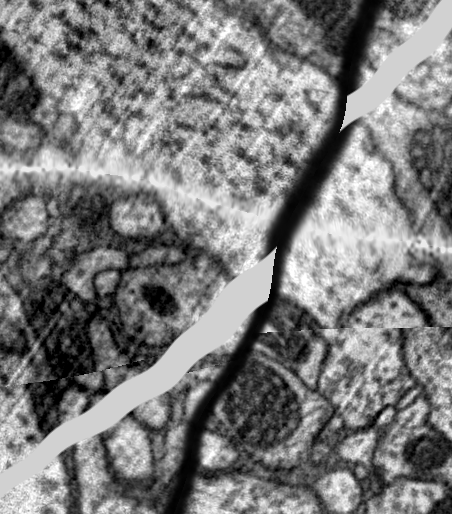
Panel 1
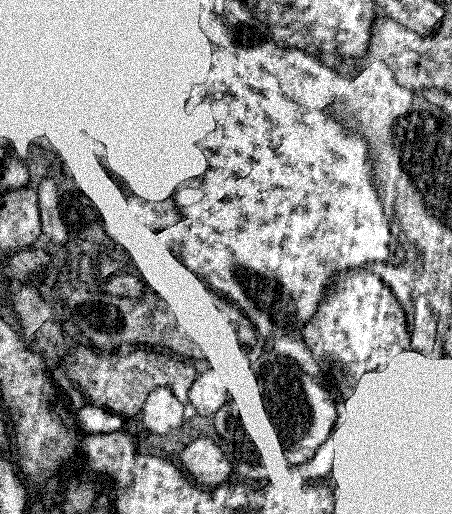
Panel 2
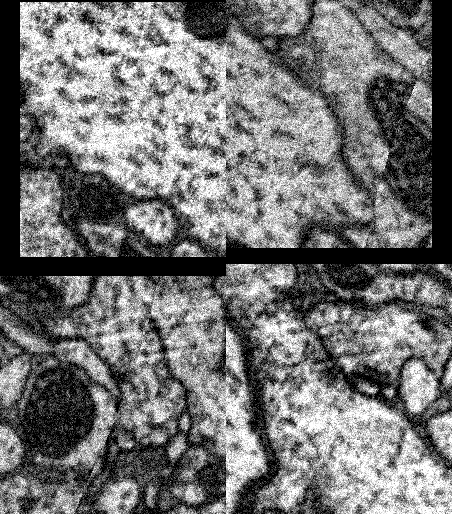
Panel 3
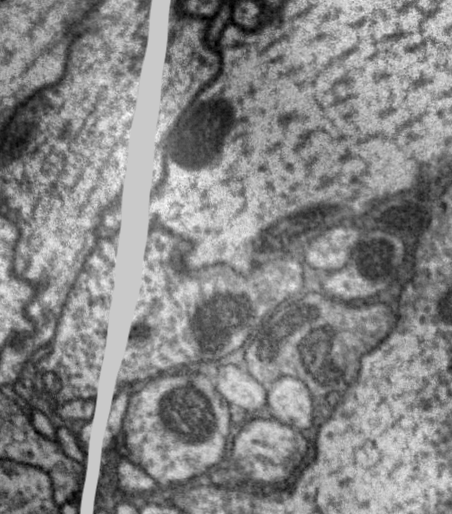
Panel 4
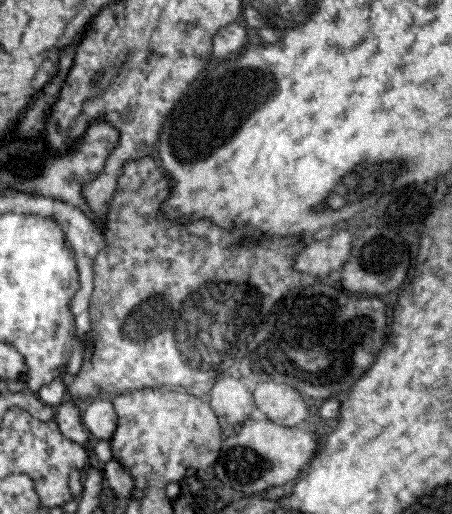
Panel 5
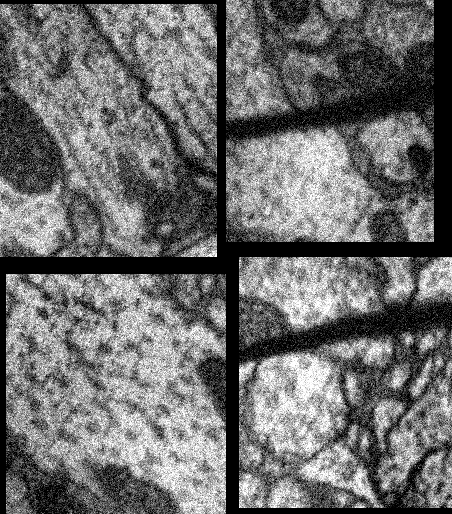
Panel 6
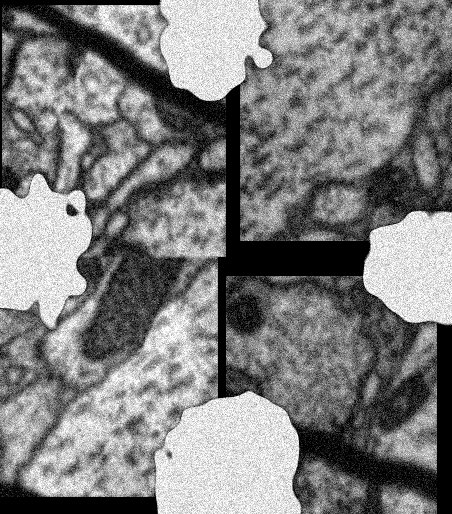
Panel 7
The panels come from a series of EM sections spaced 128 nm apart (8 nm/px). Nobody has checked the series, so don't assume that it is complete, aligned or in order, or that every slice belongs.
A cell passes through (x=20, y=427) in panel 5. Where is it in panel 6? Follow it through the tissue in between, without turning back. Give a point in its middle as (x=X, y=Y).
(x=441, y=418)

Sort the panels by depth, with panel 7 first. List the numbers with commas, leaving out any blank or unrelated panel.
7, 1, 2, 3, 4, 6, 5

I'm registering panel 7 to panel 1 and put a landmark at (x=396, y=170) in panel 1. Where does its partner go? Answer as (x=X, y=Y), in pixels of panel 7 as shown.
(x=32, y=450)

